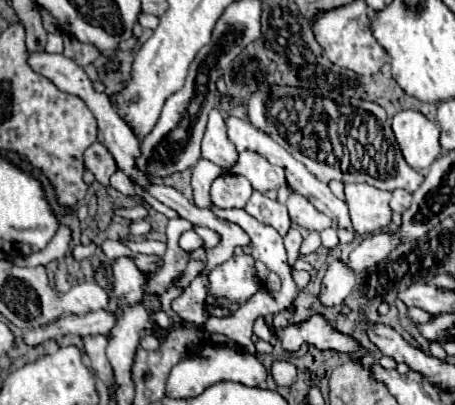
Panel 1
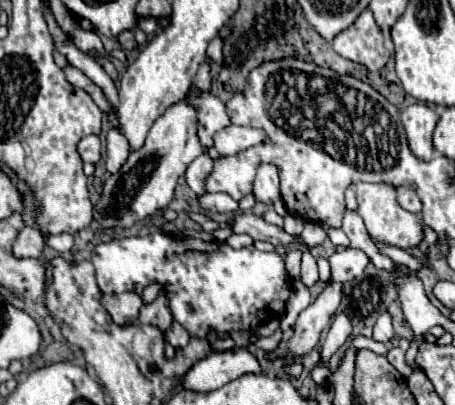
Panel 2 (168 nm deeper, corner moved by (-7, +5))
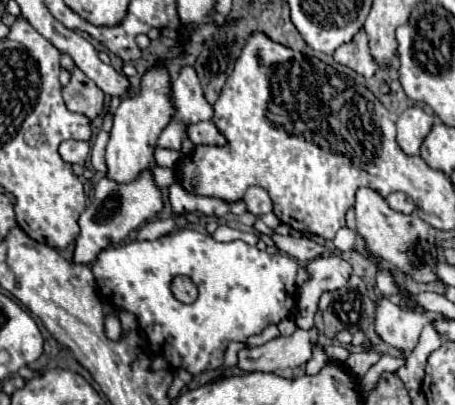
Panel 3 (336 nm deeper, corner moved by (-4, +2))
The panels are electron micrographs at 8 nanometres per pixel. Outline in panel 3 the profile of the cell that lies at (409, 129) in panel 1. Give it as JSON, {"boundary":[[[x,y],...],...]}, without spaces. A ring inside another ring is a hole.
{"boundary":[[[407,108],[397,118],[397,144],[405,154],[419,154],[419,148],[433,126],[433,116],[421,108]]]}

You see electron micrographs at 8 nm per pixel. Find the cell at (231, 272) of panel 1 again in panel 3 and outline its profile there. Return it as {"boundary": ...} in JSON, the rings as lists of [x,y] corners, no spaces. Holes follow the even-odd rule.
{"boundary":[[[181,228],[157,240],[133,240],[129,244],[109,246],[99,252],[93,262],[93,276],[99,294],[121,310],[129,310],[139,318],[141,330],[147,334],[151,352],[155,356],[167,358],[171,368],[187,368],[191,374],[203,370],[217,370],[223,364],[225,348],[231,340],[245,342],[249,336],[259,334],[269,324],[279,324],[283,318],[291,316],[297,304],[297,262],[285,254],[269,254],[257,246],[245,242],[215,242],[209,234],[197,230]],[[175,276],[189,276],[197,288],[199,296],[195,304],[181,304],[171,294],[171,282]]]}

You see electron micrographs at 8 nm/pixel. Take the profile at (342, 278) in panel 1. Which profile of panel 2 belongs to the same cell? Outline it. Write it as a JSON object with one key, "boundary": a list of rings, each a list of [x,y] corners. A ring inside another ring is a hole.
{"boundary":[[[328,283],[326,289],[318,295],[318,299],[304,309],[296,319],[296,333],[288,341],[280,341],[274,351],[266,353],[268,361],[282,359],[282,357],[304,357],[308,355],[316,345],[322,329],[330,323],[334,317],[340,299],[342,299],[342,287],[340,283]]]}

